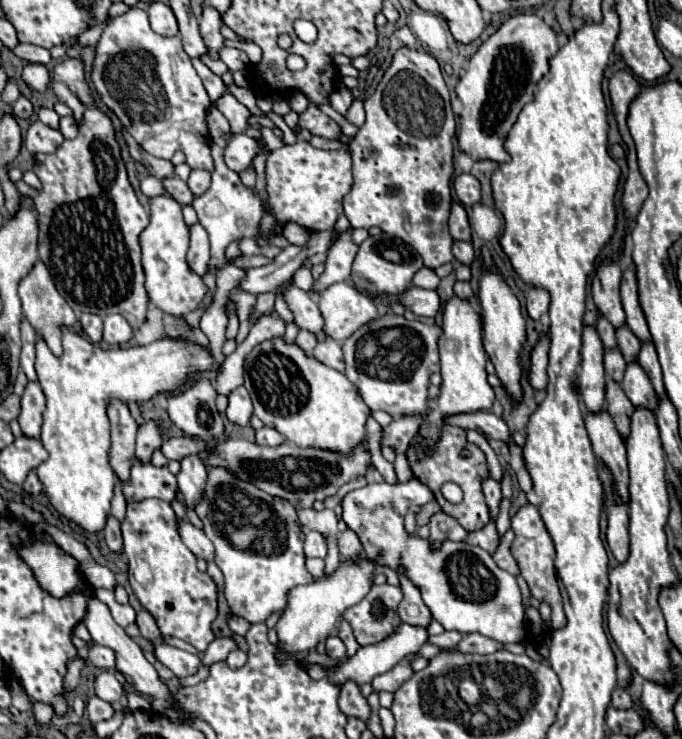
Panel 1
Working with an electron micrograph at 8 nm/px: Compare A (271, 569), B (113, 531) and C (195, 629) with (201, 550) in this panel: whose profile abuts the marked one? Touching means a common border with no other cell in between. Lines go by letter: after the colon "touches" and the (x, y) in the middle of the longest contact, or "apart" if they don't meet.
A: touches (210, 541)
B: apart
C: touches (183, 541)

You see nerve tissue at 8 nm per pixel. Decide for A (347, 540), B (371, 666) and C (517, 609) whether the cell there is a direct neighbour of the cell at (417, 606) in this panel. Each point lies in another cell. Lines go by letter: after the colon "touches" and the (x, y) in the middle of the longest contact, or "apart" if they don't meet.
A: apart
B: touches (411, 623)
C: touches (417, 588)

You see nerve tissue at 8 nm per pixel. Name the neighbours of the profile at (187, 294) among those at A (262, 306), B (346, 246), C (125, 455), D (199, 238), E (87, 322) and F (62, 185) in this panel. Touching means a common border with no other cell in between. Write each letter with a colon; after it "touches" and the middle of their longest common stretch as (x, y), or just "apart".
A: apart
B: apart
C: apart
D: touches (187, 253)
E: apart
F: touches (141, 255)

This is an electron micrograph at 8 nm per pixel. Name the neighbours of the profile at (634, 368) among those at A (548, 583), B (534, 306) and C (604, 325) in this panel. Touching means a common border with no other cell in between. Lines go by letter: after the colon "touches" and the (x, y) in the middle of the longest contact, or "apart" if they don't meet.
A: apart
B: apart
C: apart

